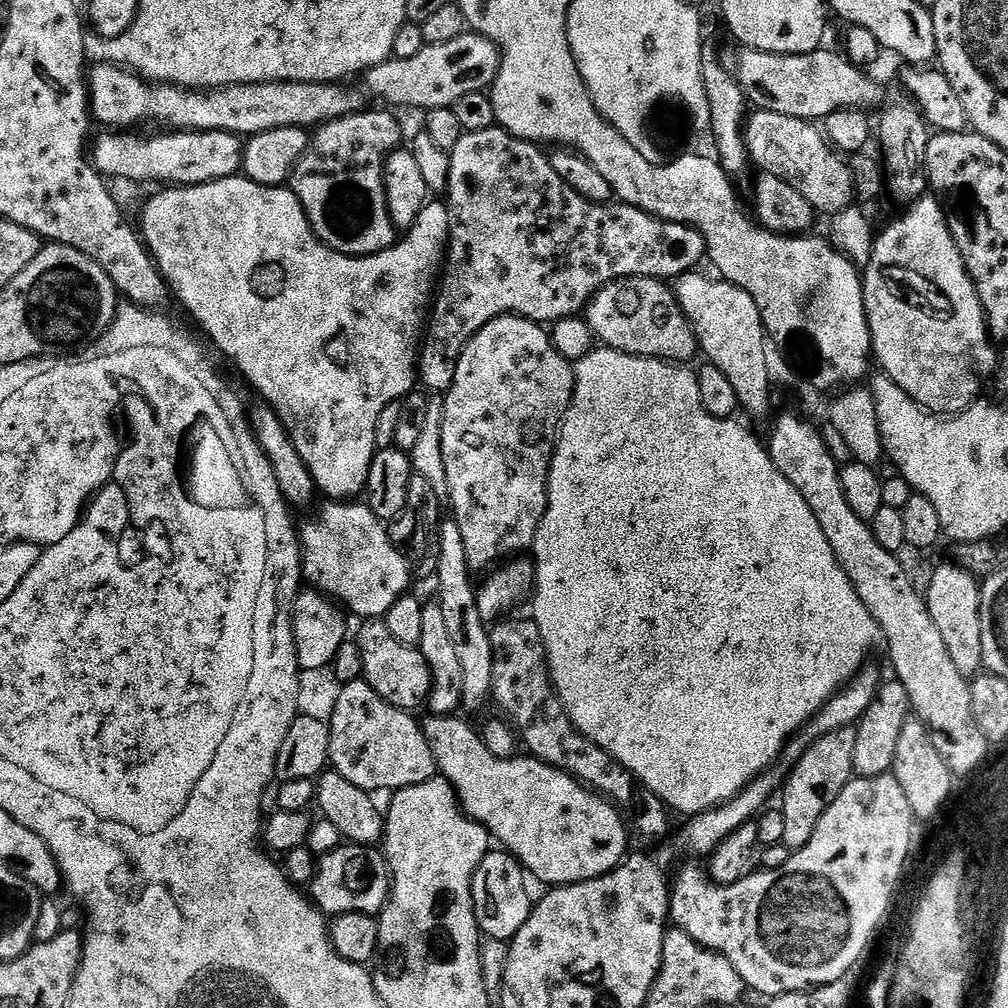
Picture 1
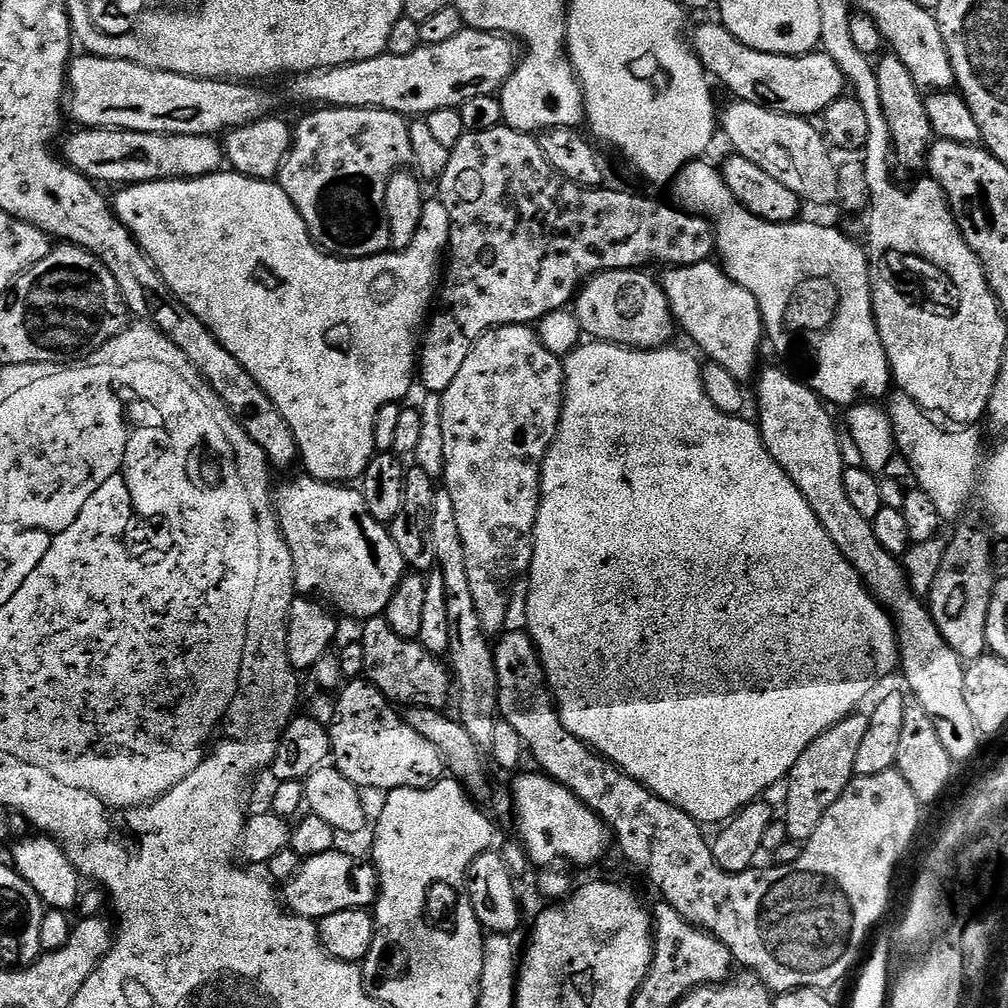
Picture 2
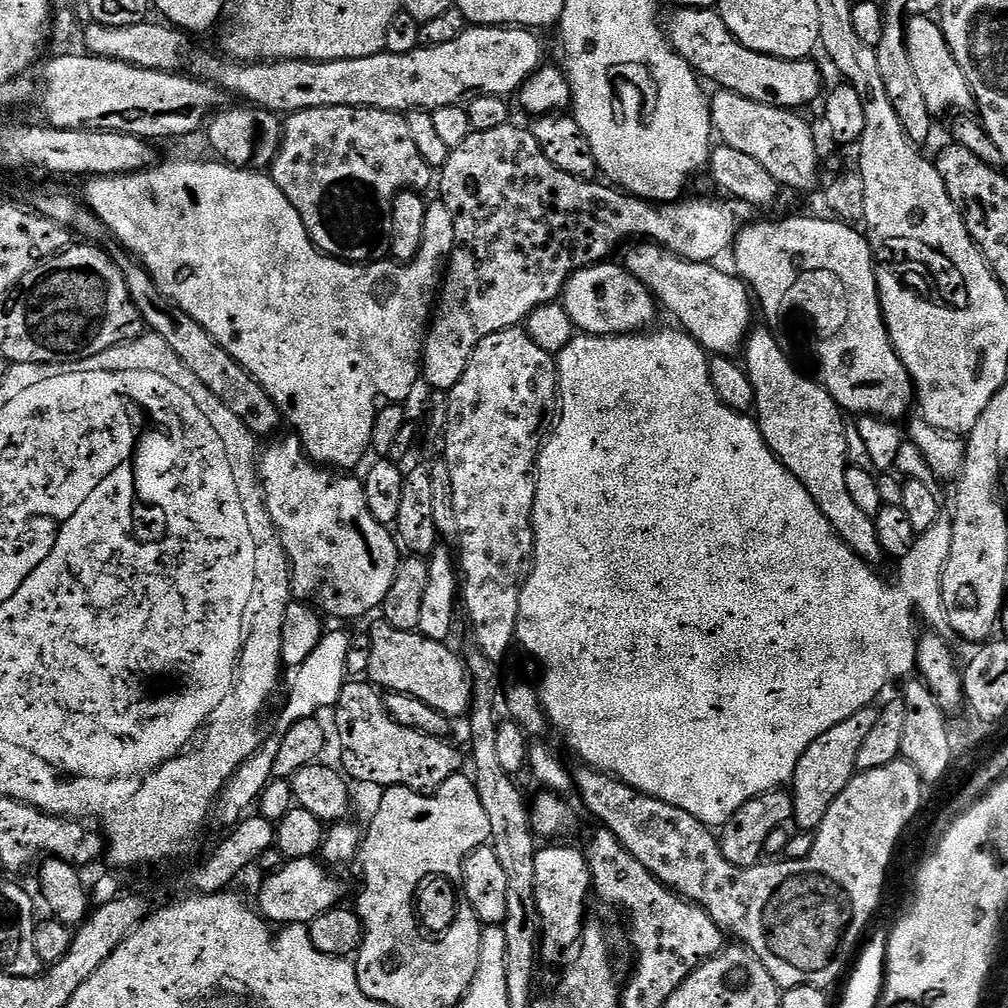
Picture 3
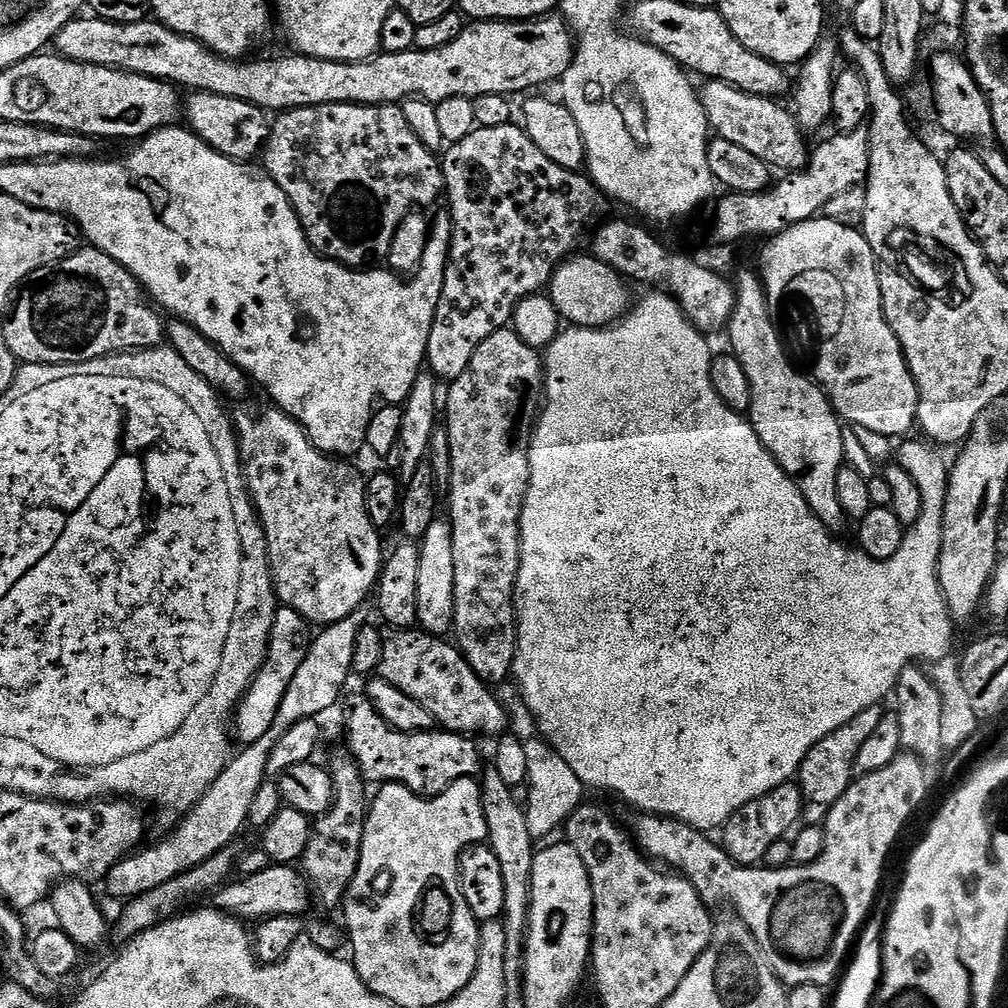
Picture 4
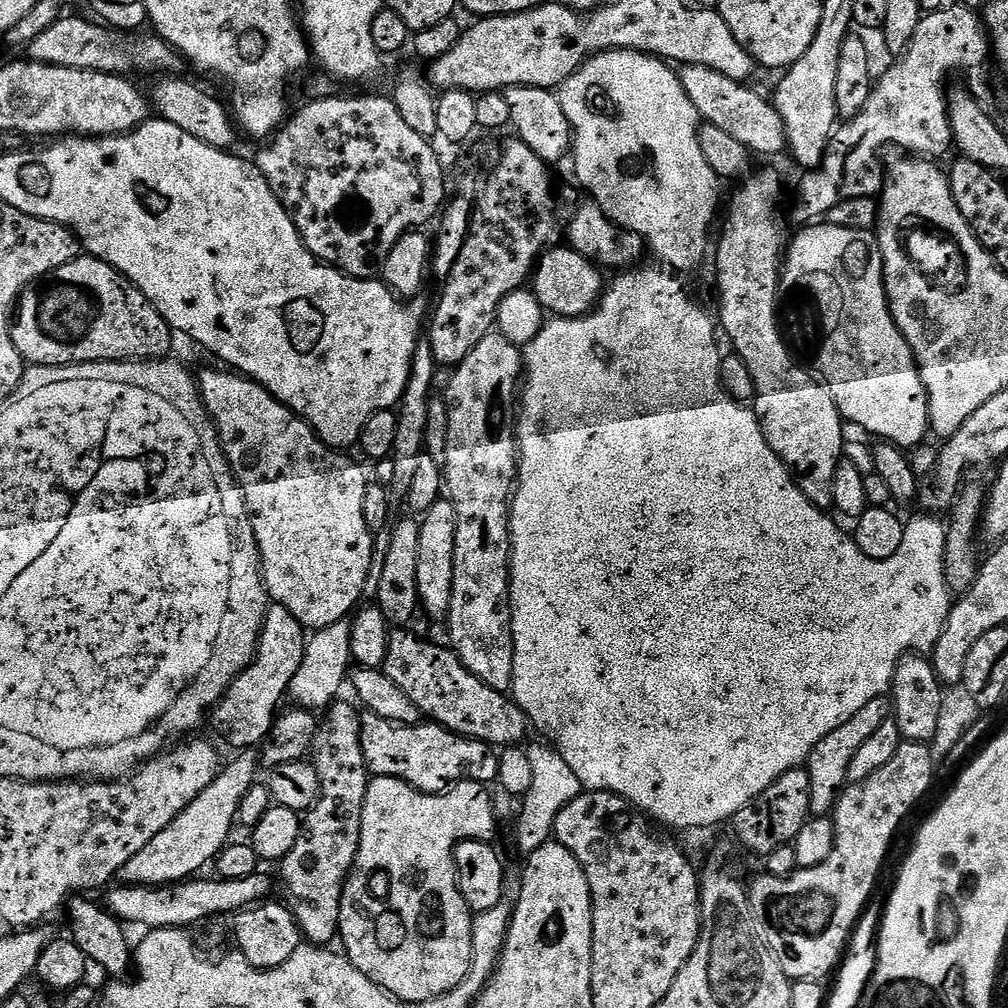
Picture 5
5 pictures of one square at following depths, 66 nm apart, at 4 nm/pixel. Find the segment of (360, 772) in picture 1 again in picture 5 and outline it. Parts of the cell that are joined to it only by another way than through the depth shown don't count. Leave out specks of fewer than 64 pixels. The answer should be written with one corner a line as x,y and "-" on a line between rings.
365,711
360,717
360,741
366,766
373,777
389,776
404,780
418,792
447,792
464,780
488,786
498,774
500,758
489,745
449,732
435,722
393,724
386,718
378,718
374,713

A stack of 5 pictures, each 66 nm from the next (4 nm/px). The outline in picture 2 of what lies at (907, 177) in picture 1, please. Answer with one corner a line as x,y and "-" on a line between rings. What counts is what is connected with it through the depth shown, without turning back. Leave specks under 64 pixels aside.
881,55
876,64
876,73
878,74
878,90
882,93
882,108
890,126
895,163
897,165
900,163
908,172
923,173
928,159
928,149
934,143
930,114
926,114
924,105
925,93
916,85
910,70
902,66
902,62
896,55

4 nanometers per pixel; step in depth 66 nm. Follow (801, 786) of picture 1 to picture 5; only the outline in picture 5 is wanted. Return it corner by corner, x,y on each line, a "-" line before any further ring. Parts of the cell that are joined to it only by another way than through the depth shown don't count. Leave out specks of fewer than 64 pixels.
879,696
874,698
874,702
862,706
862,710
854,714
854,718
842,722
838,730
826,734
826,738
822,738
818,746
814,746
814,750
808,755
806,765
810,774
810,813
812,816
828,816
835,809
836,801
839,800
841,792
848,784
850,762
854,759
854,754
858,754
858,746
862,746
862,742
866,742
866,738
870,738
870,734
874,734
874,730
878,730
878,726
882,726
882,722
886,722
891,716
891,699
888,696

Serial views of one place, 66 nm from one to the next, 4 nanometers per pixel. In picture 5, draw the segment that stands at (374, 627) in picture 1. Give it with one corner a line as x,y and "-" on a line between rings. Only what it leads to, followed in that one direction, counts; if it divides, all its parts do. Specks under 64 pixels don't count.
396,630
389,635
382,670
390,678
390,682
394,682
394,686
398,686
398,690
402,690
402,694
406,694
406,698
410,698
414,706
418,706
421,717
442,725
449,732
457,732
471,740
481,740
483,744
495,746
500,750
519,745
520,739
530,732
530,725
527,714
517,706
511,695
494,690
486,686
486,682
474,678
474,674
466,670
466,666
456,657
451,647
444,645
443,648
440,644
431,644
430,641
408,631
412,630

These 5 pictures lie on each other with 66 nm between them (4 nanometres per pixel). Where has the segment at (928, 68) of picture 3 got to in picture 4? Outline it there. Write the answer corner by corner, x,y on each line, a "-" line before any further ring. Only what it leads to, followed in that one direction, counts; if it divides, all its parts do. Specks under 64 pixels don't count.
944,50
948,52
940,52
932,60
932,100
936,103
936,120
940,123
941,128
948,136
957,136
957,141
968,142
964,140
980,140
976,142
988,142
995,137
994,118
990,110
990,101
986,98
986,94
978,86
978,82
974,78
974,74
970,71
967,63
963,59
960,60
955,56
955,51

